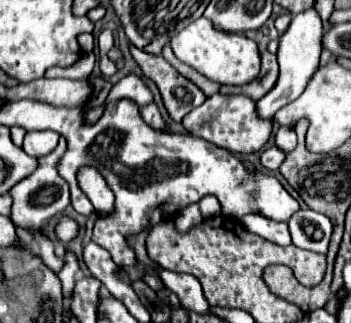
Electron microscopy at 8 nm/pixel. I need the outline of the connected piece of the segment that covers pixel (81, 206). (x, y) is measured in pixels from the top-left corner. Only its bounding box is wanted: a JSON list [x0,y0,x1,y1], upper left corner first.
[59,75,301,265]

